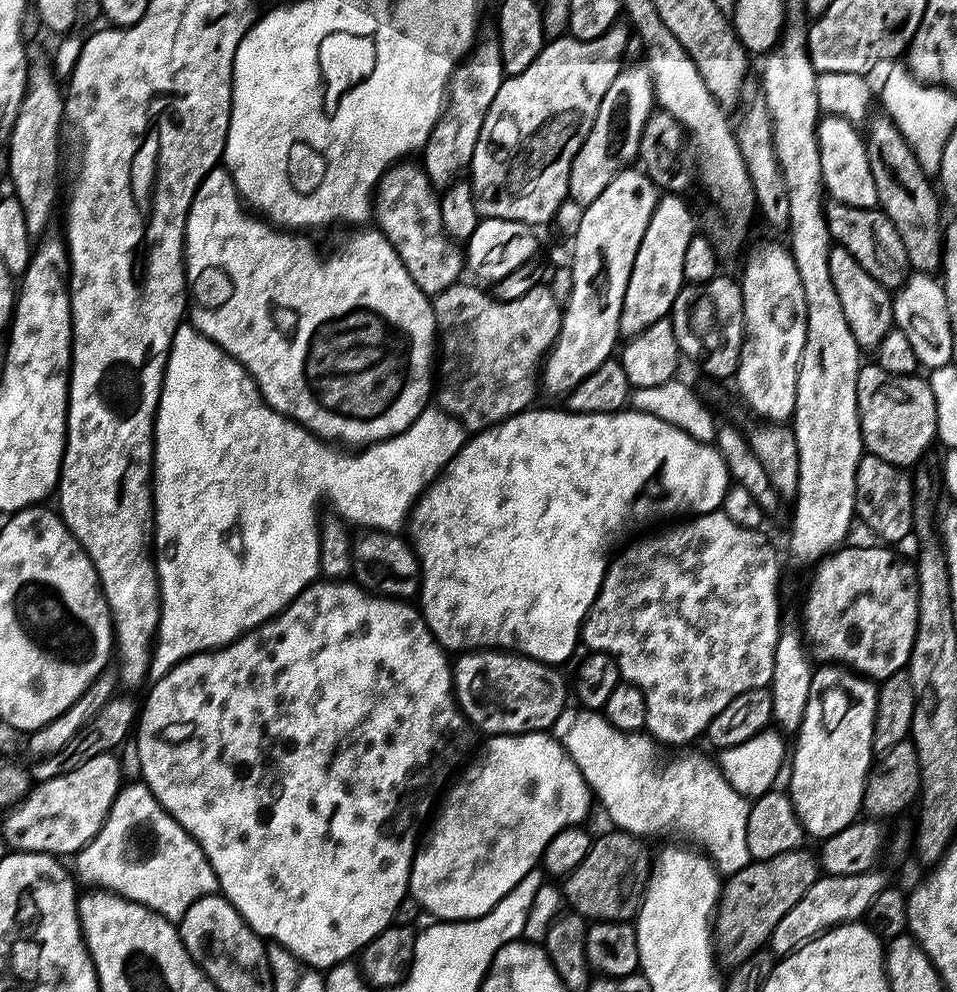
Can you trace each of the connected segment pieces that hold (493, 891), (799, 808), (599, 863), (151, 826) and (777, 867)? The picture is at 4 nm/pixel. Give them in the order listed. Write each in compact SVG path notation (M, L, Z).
M523 732L517 736L490 736L483 741L484 753L480 756L477 764L472 764L468 768L468 772L461 771L459 773L460 781L447 789L446 795L443 797L444 809L440 813L435 813L434 819L431 821L432 833L428 836L428 841L423 841L422 847L417 851L416 856L412 860L412 873L408 879L408 891L425 913L428 912L437 921L442 920L473 920L482 914L486 914L492 909L500 899L506 894L510 894L510 890L514 890L514 886L518 886L518 882L522 882L522 878L526 878L526 874L530 874L530 870L537 867L541 863L544 847L550 842L550 838L554 838L554 834L558 834L567 828L574 828L583 825L584 819L588 816L592 804L594 808L594 793L584 781L584 775L578 770L578 766L568 757L568 751L564 749L563 744L556 739L555 735L543 732Z
M820 666L813 671L812 685L810 686L810 698L806 704L804 718L800 723L799 732L795 733L796 749L790 752L790 772L792 768L792 777L788 780L786 791L792 798L792 805L798 814L801 826L809 837L817 836L817 841L823 842L828 837L838 834L839 831L846 829L852 823L856 822L861 815L863 806L863 792L866 790L868 773L872 770L874 763L874 753L872 751L872 735L874 734L874 718L876 717L876 693L877 685L868 677L859 675L844 666Z
M611 830L605 836L596 836L590 850L578 866L562 880L562 891L567 907L589 922L597 920L631 921L640 911L640 900L648 875L652 873L653 857L639 836Z
M139 783L121 787L102 830L76 853L74 872L88 886L114 892L178 922L198 898L217 891L216 875L195 838L157 802L147 783Z
M805 850L778 854L774 858L765 860L752 860L742 870L738 870L734 875L727 877L723 881L720 889L720 903L716 905L716 915L714 917L714 951L721 965L735 966L745 963L760 947L767 945L772 938L774 926L782 922L782 917L814 886L814 882L820 879L822 869L817 857L812 856Z

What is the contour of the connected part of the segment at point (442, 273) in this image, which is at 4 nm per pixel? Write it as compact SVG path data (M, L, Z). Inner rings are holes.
M397 162L385 172L374 191L374 224L375 227L394 246L394 250L402 258L402 266L414 278L414 282L430 298L435 298L439 292L446 290L450 285L457 283L466 268L466 260L458 249L457 241L444 232L442 214L440 213L440 196L428 180L423 167L419 163Z

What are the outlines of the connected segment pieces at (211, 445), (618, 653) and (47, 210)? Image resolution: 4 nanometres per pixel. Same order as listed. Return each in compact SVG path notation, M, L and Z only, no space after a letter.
M181 323L180 329L174 334L172 339L172 349L168 352L168 361L166 362L166 370L164 371L164 385L160 391L160 401L156 407L156 431L152 441L152 506L154 509L154 559L156 561L156 573L160 579L160 621L158 622L158 630L156 631L156 639L152 645L152 667L150 669L153 677L160 676L164 678L175 669L176 665L191 661L192 657L198 655L199 652L211 652L218 648L225 648L227 644L232 644L235 640L249 632L252 628L257 628L258 625L264 624L272 617L277 616L283 608L290 603L294 598L298 598L298 594L302 594L302 590L306 590L306 586L310 586L320 576L320 563L318 562L318 550L320 549L320 529L318 527L318 515L316 516L316 503L320 499L329 500L332 503L332 508L340 520L354 526L357 524L357 529L360 530L375 530L378 532L390 532L393 534L401 531L400 527L405 527L406 521L409 519L413 504L420 499L420 495L424 493L424 489L447 468L448 463L458 454L458 450L462 448L466 439L466 429L459 420L456 420L450 414L446 414L438 406L429 406L422 410L422 414L418 414L418 418L414 418L414 422L410 422L410 426L406 426L406 430L402 430L398 434L394 434L385 440L379 440L376 444L369 444L361 447L359 450L341 450L339 447L333 446L329 441L321 440L319 436L309 432L296 421L288 416L283 416L282 413L276 412L264 400L264 395L260 392L260 387L254 383L252 376L242 367L241 364L230 354L226 354L213 340L206 338L192 327L191 323Z
M723 510L704 512L701 516L681 519L671 526L664 526L661 532L653 536L644 536L633 542L629 548L621 547L620 553L611 557L606 574L602 578L602 586L598 590L598 598L594 598L594 606L584 619L582 629L582 644L585 649L593 652L605 652L607 656L616 659L616 665L621 677L627 683L636 685L646 698L646 722L644 728L653 741L664 744L688 744L695 736L703 737L708 731L710 722L738 694L746 694L746 690L768 688L774 674L774 650L780 640L782 625L780 625L780 596L776 593L776 583L780 580L780 560L772 549L772 544L763 536L763 531L754 528L743 528L730 518L726 518Z
M33 59L28 66L28 85L26 86L26 94L24 95L24 101L22 102L22 106L18 110L18 118L14 122L14 130L12 131L12 135L8 138L6 144L8 147L8 176L12 179L12 188L14 191L14 199L19 202L22 206L22 214L24 215L24 231L27 233L29 237L36 236L35 238L40 238L45 235L49 231L48 223L52 220L52 206L56 202L56 171L60 168L60 136L62 140L62 121L64 119L64 102L65 97L62 95L62 84L58 79L55 72L53 72L53 65L49 63L46 59L44 60L36 60Z

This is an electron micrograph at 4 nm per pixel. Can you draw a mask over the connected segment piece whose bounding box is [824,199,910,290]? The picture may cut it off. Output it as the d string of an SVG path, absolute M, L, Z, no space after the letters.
M829 199L824 206L824 218L832 235L833 245L850 249L862 270L866 270L866 274L870 274L880 285L895 290L906 281L910 272L908 255L897 228L885 212L877 207L846 206L842 202Z

